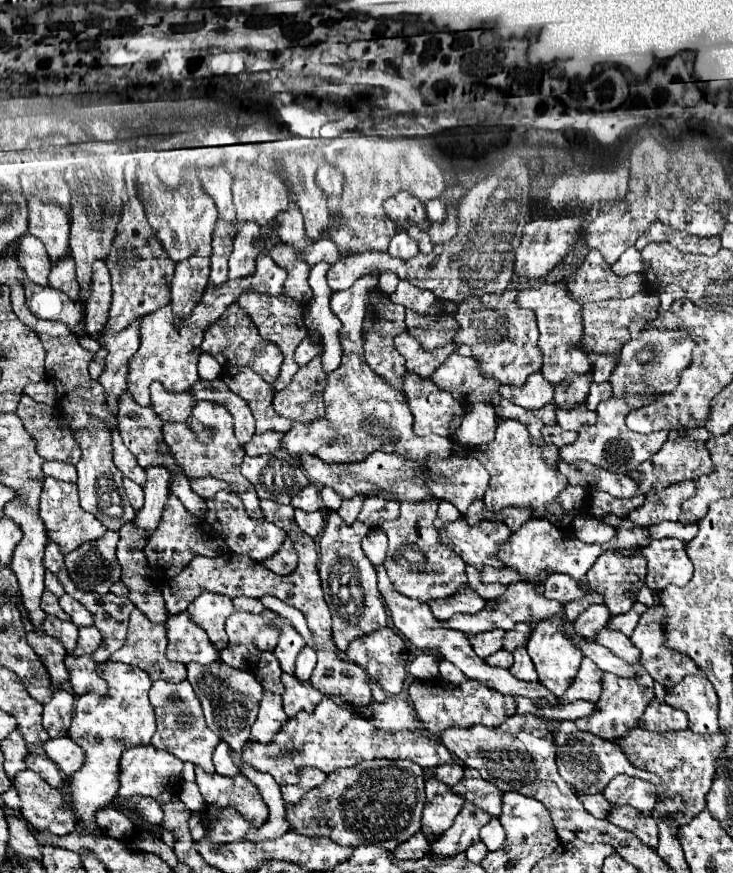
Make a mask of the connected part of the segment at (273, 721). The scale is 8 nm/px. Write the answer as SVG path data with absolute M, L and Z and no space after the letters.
M264 693L260 699L260 711L258 719L252 725L252 741L258 741L262 745L272 743L272 737L278 733L278 729L288 721L284 709L282 709L282 699L276 693Z

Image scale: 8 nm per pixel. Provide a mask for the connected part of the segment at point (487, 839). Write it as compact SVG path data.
M492 817L490 823L486 823L486 825L480 829L480 839L482 839L482 843L488 847L488 851L500 849L502 843L504 843L504 839L506 839L500 821Z

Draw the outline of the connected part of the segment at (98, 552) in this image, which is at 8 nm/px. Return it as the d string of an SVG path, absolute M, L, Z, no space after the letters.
M106 531L100 539L96 541L86 541L78 549L66 555L66 569L74 585L82 591L94 591L98 595L110 593L110 587L120 581L120 563L116 559L116 545L118 545L118 531Z

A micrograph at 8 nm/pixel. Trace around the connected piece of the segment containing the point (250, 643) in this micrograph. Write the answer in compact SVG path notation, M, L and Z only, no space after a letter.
M266 609L260 615L234 611L226 621L228 645L220 651L222 661L238 667L248 669L258 663L262 651L272 651L278 643L280 629L272 627L272 621L278 619L278 613Z

